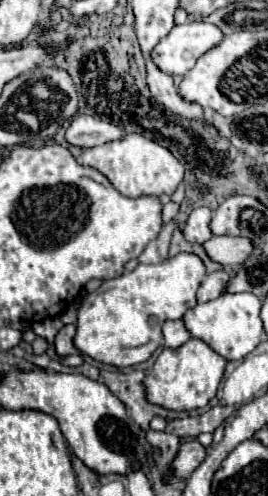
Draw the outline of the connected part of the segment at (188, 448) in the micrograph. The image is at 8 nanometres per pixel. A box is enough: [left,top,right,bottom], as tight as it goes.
[174,439,206,479]

